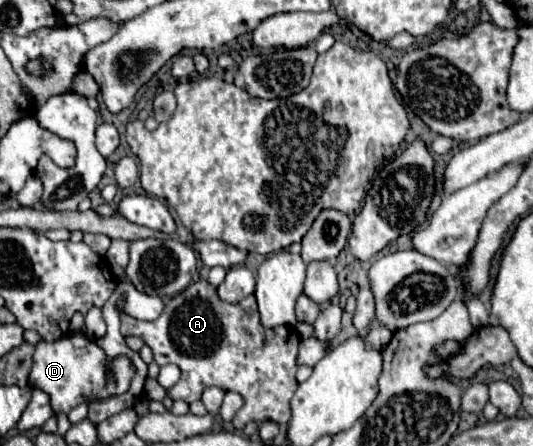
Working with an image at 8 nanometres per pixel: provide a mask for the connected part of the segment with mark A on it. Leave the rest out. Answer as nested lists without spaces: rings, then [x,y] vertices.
[[[198,280],[172,296],[158,320],[144,322],[128,316],[122,298],[118,300],[118,310],[124,336],[142,338],[144,344],[152,348],[158,366],[172,362],[182,370],[178,384],[168,390],[172,400],[190,404],[202,398],[204,388],[218,386],[224,392],[240,394],[244,400],[244,406],[234,418],[236,430],[242,430],[248,422],[272,420],[276,424],[288,424],[290,398],[298,388],[294,376],[298,370],[296,354],[300,336],[292,328],[274,328],[268,344],[268,332],[260,326],[254,296],[248,296],[238,304],[228,304],[218,298],[218,292],[210,282]]]

